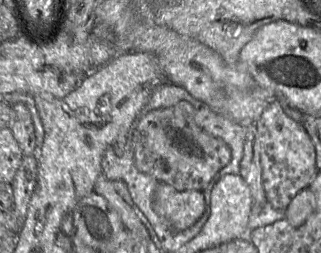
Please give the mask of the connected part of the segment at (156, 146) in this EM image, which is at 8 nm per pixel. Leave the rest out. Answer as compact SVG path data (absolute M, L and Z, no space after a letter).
M186 101L153 110L140 119L132 135L134 163L139 171L178 191L204 191L231 162L231 150L221 139L200 128Z

